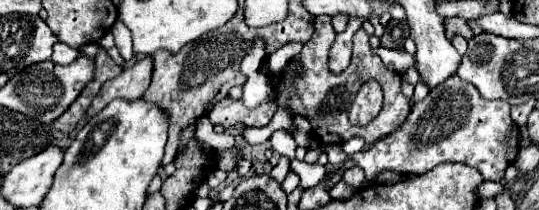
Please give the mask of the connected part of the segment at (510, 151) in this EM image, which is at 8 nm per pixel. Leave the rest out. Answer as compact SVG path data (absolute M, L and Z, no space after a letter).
M452 75L440 87L430 91L424 101L414 103L408 119L388 137L376 141L370 149L364 149L356 155L346 155L340 144L322 146L328 157L325 165L327 173L337 171L351 158L358 163L358 167L364 169L370 183L374 183L382 171L422 175L444 161L476 167L484 179L502 181L504 171L514 163L518 149L520 131L518 125L512 123L510 105L504 101L482 99L476 87L458 75Z

